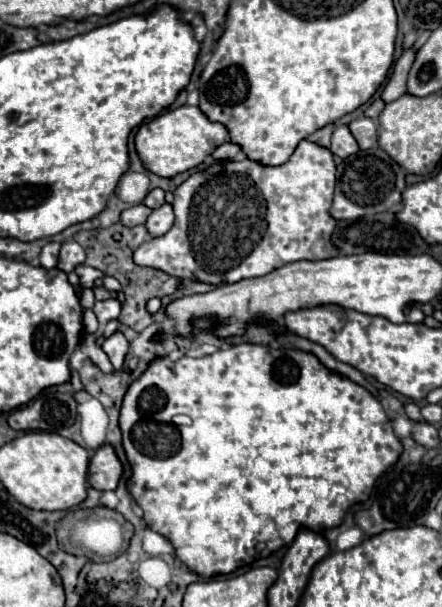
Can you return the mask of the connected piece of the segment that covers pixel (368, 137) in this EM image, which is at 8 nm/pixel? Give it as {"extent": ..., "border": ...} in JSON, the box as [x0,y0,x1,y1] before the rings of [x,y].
{"extent":[349,118,377,150],"border":[[[359,118],[349,124],[351,134],[355,136],[361,150],[369,150],[377,144],[377,124],[371,118]]]}

